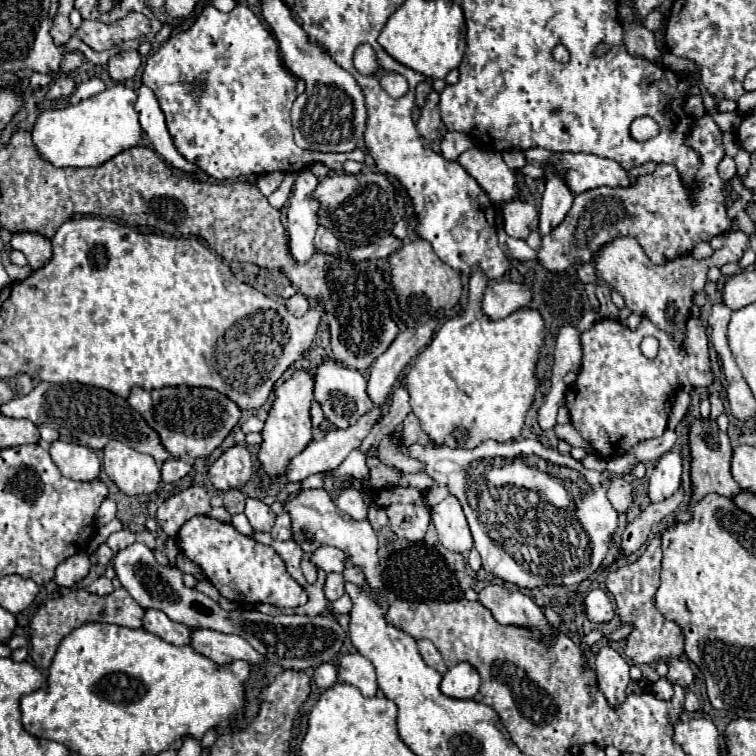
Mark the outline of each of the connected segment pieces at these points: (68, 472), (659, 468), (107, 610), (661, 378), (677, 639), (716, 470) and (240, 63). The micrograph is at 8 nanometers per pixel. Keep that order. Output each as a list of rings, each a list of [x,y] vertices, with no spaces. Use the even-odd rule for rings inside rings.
[[[57,440],[51,444],[49,452],[55,466],[61,470],[63,476],[71,480],[79,480],[79,482],[99,480],[101,462],[91,448]]]
[[[667,452],[659,458],[651,478],[649,478],[649,498],[651,502],[661,502],[679,490],[681,482],[681,454]]]
[[[125,588],[113,590],[107,596],[95,596],[87,590],[75,590],[67,596],[49,600],[47,604],[43,604],[37,614],[31,618],[29,624],[29,632],[31,632],[31,658],[33,664],[39,670],[47,670],[51,666],[51,660],[57,652],[57,646],[61,644],[61,640],[73,632],[75,628],[79,628],[81,624],[89,624],[89,622],[105,622],[105,624],[117,624],[117,626],[127,626],[127,628],[141,628],[145,610],[129,596],[129,592]]]
[[[695,314],[689,316],[685,334],[685,356],[679,352],[679,344],[647,318],[641,320],[635,332],[625,328],[619,320],[603,318],[581,334],[583,364],[577,382],[565,392],[565,406],[569,408],[573,428],[599,458],[621,456],[635,444],[661,436],[667,428],[677,390],[681,386],[711,384],[709,340]],[[645,336],[655,336],[659,340],[659,354],[655,360],[645,358],[639,350]]]
[[[657,534],[647,550],[639,556],[637,562],[625,564],[615,572],[609,572],[607,588],[615,596],[617,614],[623,624],[633,626],[631,634],[625,638],[625,656],[633,660],[633,664],[651,664],[659,660],[677,658],[683,654],[683,630],[679,624],[669,622],[655,608],[655,592],[659,588],[659,572],[661,572],[661,534]]]
[[[697,418],[689,426],[689,448],[691,448],[691,502],[689,506],[697,504],[705,494],[717,492],[725,498],[733,498],[739,494],[739,486],[731,476],[731,454],[733,446],[725,432],[717,428],[717,422],[711,418]]]
[[[237,4],[231,12],[219,12],[207,6],[189,30],[171,36],[149,56],[143,70],[143,84],[155,92],[177,150],[215,180],[235,182],[251,174],[269,174],[275,170],[295,174],[313,162],[341,172],[345,160],[365,160],[365,150],[361,148],[349,154],[323,154],[303,150],[293,142],[289,110],[297,98],[295,78],[279,58],[277,40],[247,6]]]

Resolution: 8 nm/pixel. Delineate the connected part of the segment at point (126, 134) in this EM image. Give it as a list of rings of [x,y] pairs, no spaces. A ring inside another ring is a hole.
[[[117,84],[87,100],[69,104],[67,108],[45,110],[31,130],[31,138],[39,156],[57,168],[83,168],[99,166],[119,152],[137,146],[141,140],[141,126],[133,108],[135,100],[137,92],[133,88]]]

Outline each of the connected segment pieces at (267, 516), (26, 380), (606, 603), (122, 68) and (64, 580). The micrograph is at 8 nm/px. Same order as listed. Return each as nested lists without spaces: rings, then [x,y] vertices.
[[[247,498],[245,516],[249,518],[253,530],[259,530],[259,532],[269,532],[275,524],[273,510],[265,502],[261,502],[259,498]]]
[[[19,374],[19,376],[15,376],[15,392],[17,392],[19,396],[31,392],[31,388],[33,388],[33,380],[31,380],[31,376],[27,376],[27,374]]]
[[[591,590],[585,598],[585,614],[591,622],[601,624],[609,622],[615,616],[615,606],[613,600],[609,598],[607,592],[603,590]]]
[[[131,50],[131,52],[119,52],[115,56],[109,58],[109,64],[107,64],[107,72],[113,80],[127,80],[127,78],[133,78],[141,68],[141,54],[137,50]]]
[[[75,554],[75,556],[69,556],[65,562],[61,562],[55,570],[55,582],[57,586],[67,586],[71,588],[73,584],[77,584],[79,580],[83,580],[87,574],[89,574],[89,568],[91,568],[91,562],[89,562],[89,556],[87,554]]]

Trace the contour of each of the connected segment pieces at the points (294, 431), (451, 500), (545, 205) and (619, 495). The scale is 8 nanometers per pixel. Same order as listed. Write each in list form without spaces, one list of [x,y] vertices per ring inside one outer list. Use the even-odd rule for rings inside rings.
[[[309,370],[295,372],[291,378],[281,382],[275,390],[275,402],[271,406],[269,418],[263,428],[263,444],[259,450],[259,460],[263,464],[263,472],[267,476],[281,476],[289,464],[289,460],[299,454],[313,436],[309,408],[313,402],[313,374]]]
[[[447,496],[441,504],[433,506],[431,508],[431,520],[437,528],[439,542],[447,550],[467,554],[473,548],[469,524],[467,524],[463,508],[455,496]]]
[[[561,174],[547,180],[543,200],[541,200],[541,222],[539,222],[539,236],[551,232],[557,224],[563,222],[573,202],[573,194],[567,188]]]
[[[611,478],[611,486],[609,486],[607,496],[617,512],[627,512],[629,506],[635,502],[635,494],[637,494],[637,486],[633,480]]]

